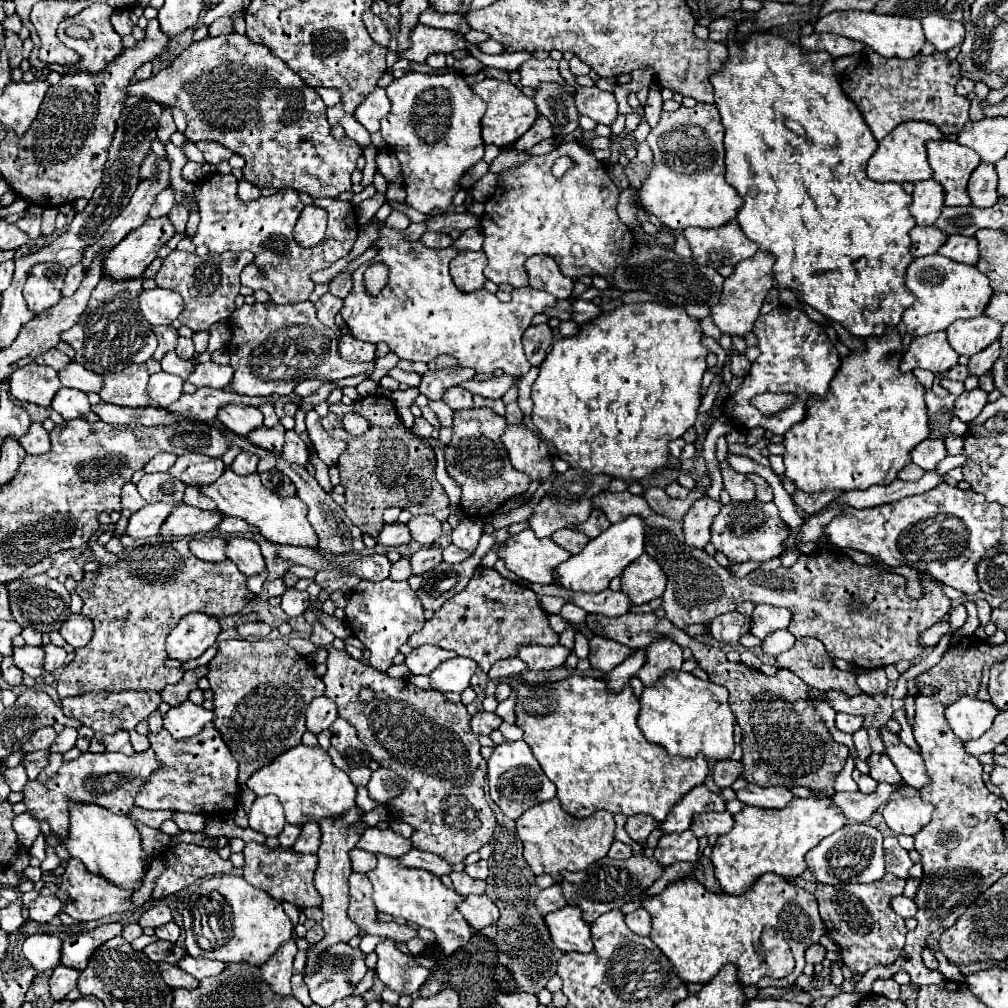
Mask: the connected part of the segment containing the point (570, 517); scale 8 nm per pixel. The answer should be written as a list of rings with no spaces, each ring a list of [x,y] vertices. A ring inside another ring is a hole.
[[[569,468],[565,474],[561,474],[559,478],[555,478],[555,482],[551,484],[551,488],[545,492],[545,496],[539,500],[539,504],[533,508],[531,518],[527,520],[529,528],[539,536],[551,536],[553,532],[561,530],[561,528],[573,528],[579,526],[583,522],[587,522],[589,514],[591,514],[591,498],[599,492],[603,492],[607,488],[611,478],[603,476],[603,474],[589,474],[583,472],[581,468]]]

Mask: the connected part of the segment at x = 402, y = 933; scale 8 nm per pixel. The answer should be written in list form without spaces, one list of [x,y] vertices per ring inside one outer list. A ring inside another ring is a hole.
[[[355,874],[355,910],[353,910],[353,922],[365,932],[373,936],[387,936],[397,942],[407,942],[413,936],[417,936],[417,930],[397,924],[397,922],[379,922],[377,910],[371,900],[373,888],[365,874]]]

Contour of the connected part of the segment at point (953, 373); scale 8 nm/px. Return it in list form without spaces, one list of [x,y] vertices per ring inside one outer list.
[[[953,366],[951,370],[943,372],[943,374],[937,374],[937,380],[943,380],[943,378],[949,378],[949,380],[965,380],[967,378],[967,368],[965,366]]]

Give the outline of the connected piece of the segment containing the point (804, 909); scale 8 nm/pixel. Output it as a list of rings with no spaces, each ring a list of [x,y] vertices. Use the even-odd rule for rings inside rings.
[[[775,874],[761,876],[743,896],[707,892],[705,886],[693,878],[677,880],[661,894],[643,898],[643,908],[653,918],[649,938],[671,960],[675,974],[681,976],[685,984],[707,984],[725,964],[735,964],[737,978],[743,986],[791,986],[803,974],[807,946],[819,942],[825,934],[825,924],[819,918],[815,896]],[[765,928],[781,930],[793,950],[795,970],[789,982],[779,982],[767,976],[759,940]]]

